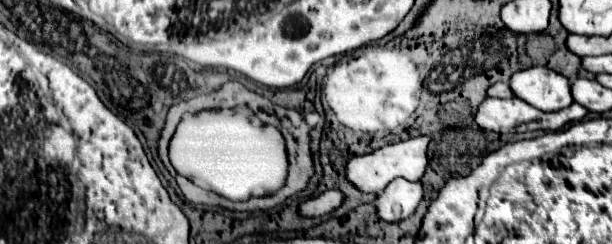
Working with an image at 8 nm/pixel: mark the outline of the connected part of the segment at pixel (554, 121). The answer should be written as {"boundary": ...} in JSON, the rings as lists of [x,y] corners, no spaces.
{"boundary":[[[486,98],[476,114],[474,114],[474,122],[482,128],[482,130],[490,130],[490,132],[516,132],[520,128],[530,128],[530,130],[562,130],[566,124],[572,122],[580,122],[586,116],[588,110],[584,110],[584,106],[578,106],[576,102],[564,110],[556,110],[556,112],[540,112],[538,108],[532,108],[530,104],[526,104],[520,98],[512,98],[512,100],[500,100],[500,98]]]}

